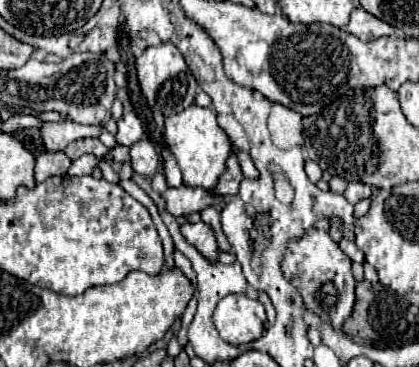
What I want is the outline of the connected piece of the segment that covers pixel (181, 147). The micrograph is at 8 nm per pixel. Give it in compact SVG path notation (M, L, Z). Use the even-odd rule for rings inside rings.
M190 105L182 113L170 115L166 119L164 139L166 139L168 149L176 157L176 163L180 165L180 171L184 175L184 185L212 189L218 183L220 175L226 171L226 159L232 151L232 145L224 129L216 123L214 109Z

